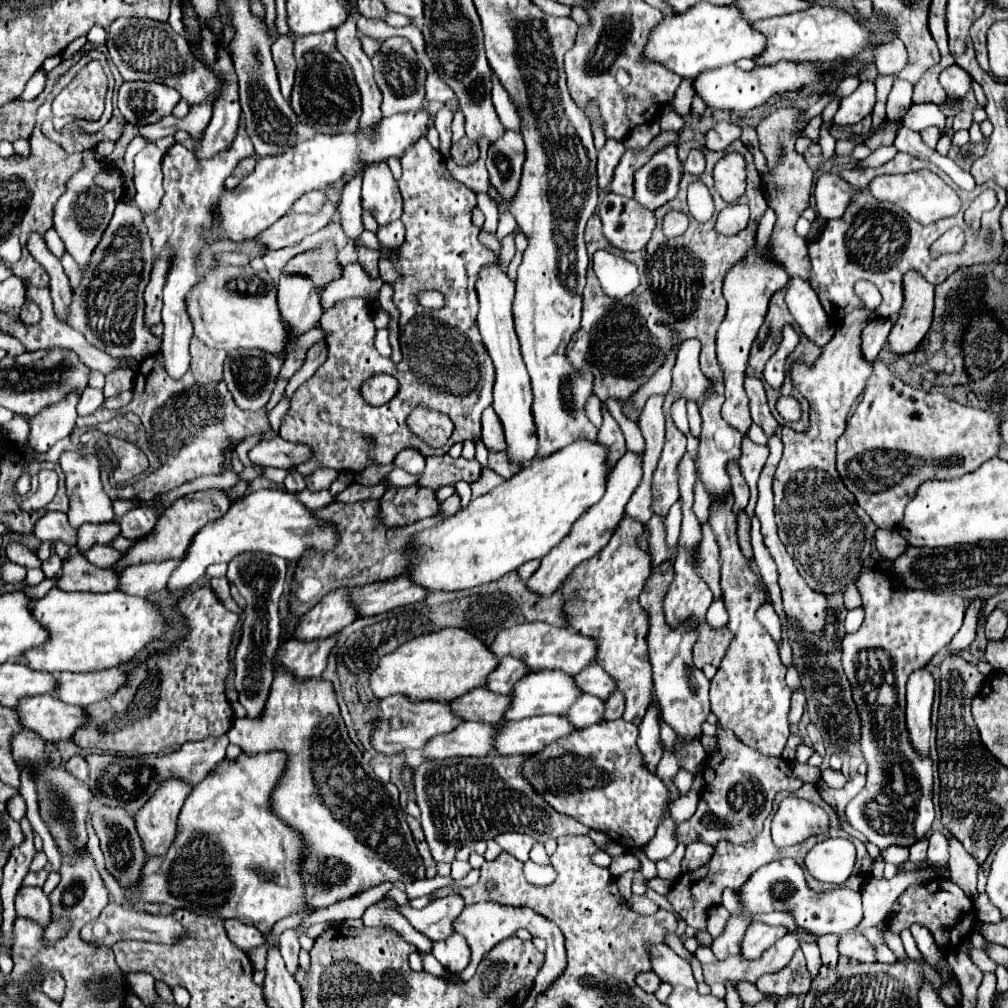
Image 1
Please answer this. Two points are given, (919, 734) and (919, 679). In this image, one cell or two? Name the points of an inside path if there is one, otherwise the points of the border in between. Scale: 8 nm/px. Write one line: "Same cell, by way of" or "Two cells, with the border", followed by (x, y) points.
Same cell, by way of (913, 707)

